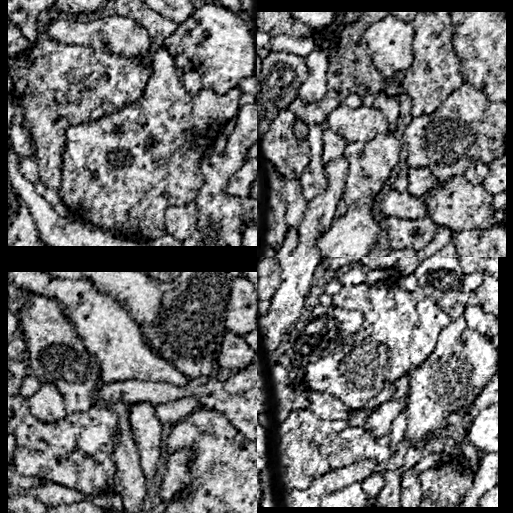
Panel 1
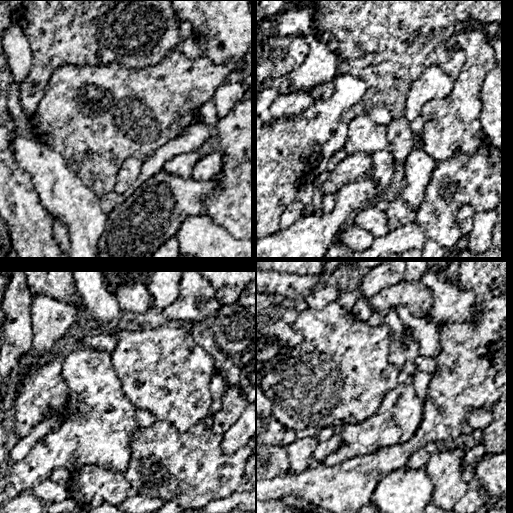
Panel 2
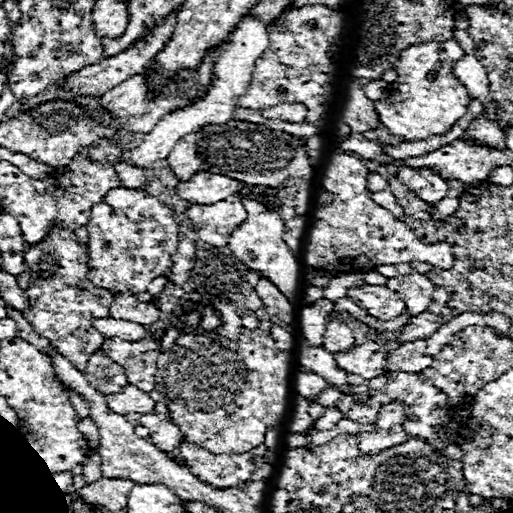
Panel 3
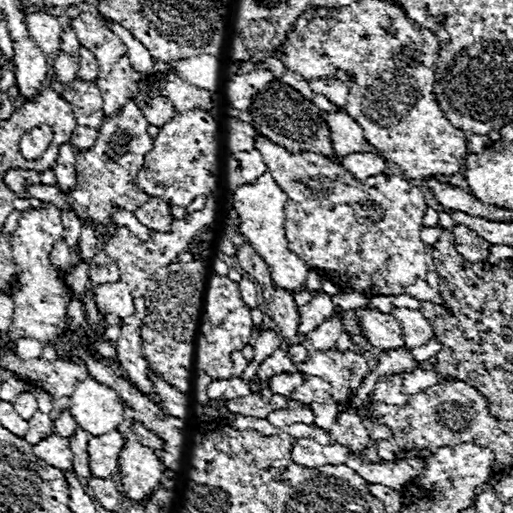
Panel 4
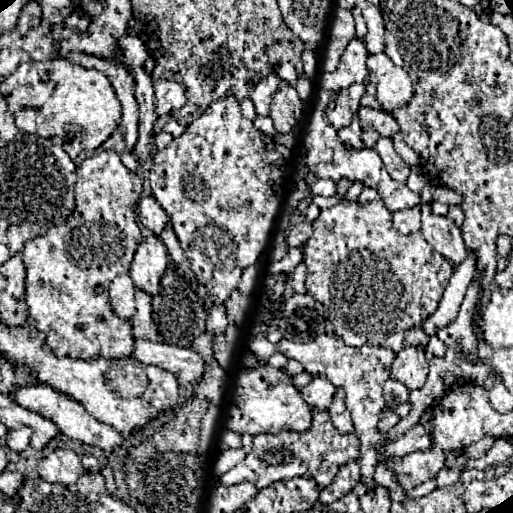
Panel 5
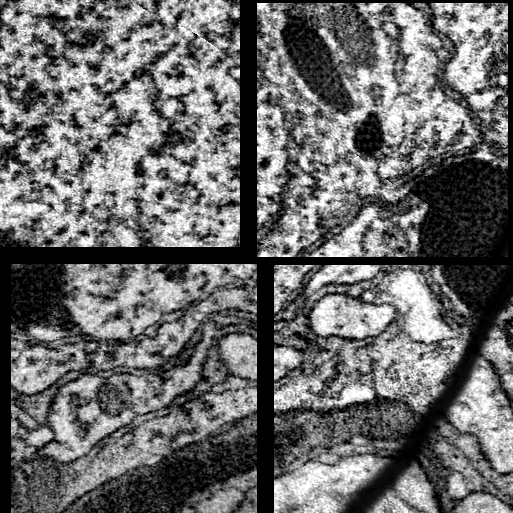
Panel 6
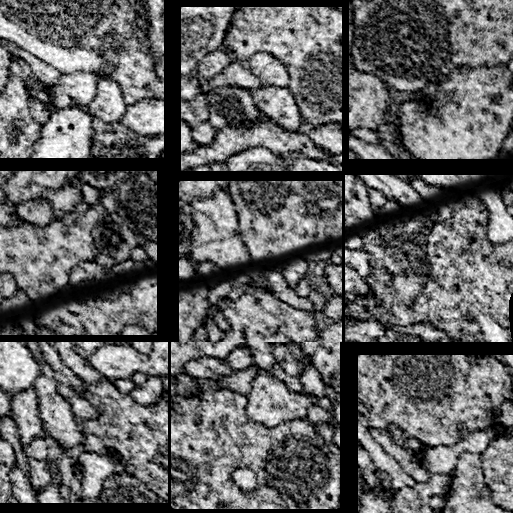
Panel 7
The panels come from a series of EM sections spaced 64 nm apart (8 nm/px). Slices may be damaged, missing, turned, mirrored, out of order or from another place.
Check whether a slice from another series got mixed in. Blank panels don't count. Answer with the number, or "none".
6

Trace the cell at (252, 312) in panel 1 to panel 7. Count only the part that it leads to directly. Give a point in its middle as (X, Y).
(150, 117)

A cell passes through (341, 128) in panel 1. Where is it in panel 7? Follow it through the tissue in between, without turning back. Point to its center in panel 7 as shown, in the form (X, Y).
(359, 260)

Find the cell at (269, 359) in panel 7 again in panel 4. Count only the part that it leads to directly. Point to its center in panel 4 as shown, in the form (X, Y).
(284, 385)

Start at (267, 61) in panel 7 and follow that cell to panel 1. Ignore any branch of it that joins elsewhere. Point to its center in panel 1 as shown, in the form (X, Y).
(181, 219)

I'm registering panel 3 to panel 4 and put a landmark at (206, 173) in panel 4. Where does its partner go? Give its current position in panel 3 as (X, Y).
(148, 248)

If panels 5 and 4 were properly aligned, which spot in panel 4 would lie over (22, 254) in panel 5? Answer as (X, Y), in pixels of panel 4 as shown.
(428, 36)

